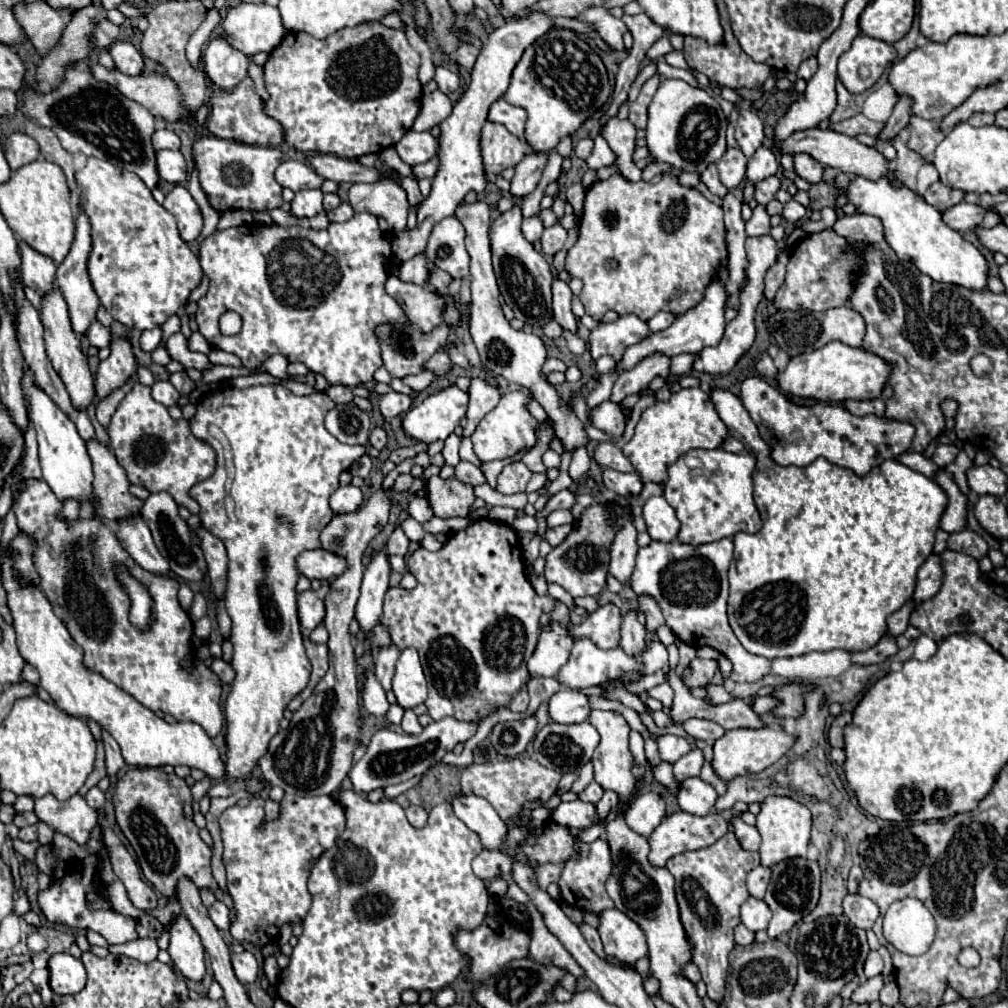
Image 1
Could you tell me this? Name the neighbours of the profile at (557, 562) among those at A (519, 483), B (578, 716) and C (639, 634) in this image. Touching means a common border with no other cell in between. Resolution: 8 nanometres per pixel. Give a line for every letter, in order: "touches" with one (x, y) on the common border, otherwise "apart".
A: apart
B: apart
C: apart

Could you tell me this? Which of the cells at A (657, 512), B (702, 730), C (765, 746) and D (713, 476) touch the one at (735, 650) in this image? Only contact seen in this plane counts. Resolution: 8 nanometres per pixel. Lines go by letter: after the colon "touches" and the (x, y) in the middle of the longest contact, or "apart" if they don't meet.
A: touches (664, 542)
B: apart
C: apart
D: touches (704, 543)

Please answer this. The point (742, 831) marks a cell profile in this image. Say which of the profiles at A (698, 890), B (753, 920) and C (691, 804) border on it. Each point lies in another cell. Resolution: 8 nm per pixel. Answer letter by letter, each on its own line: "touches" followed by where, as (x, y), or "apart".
A: touches (742, 847)
B: apart
C: apart

